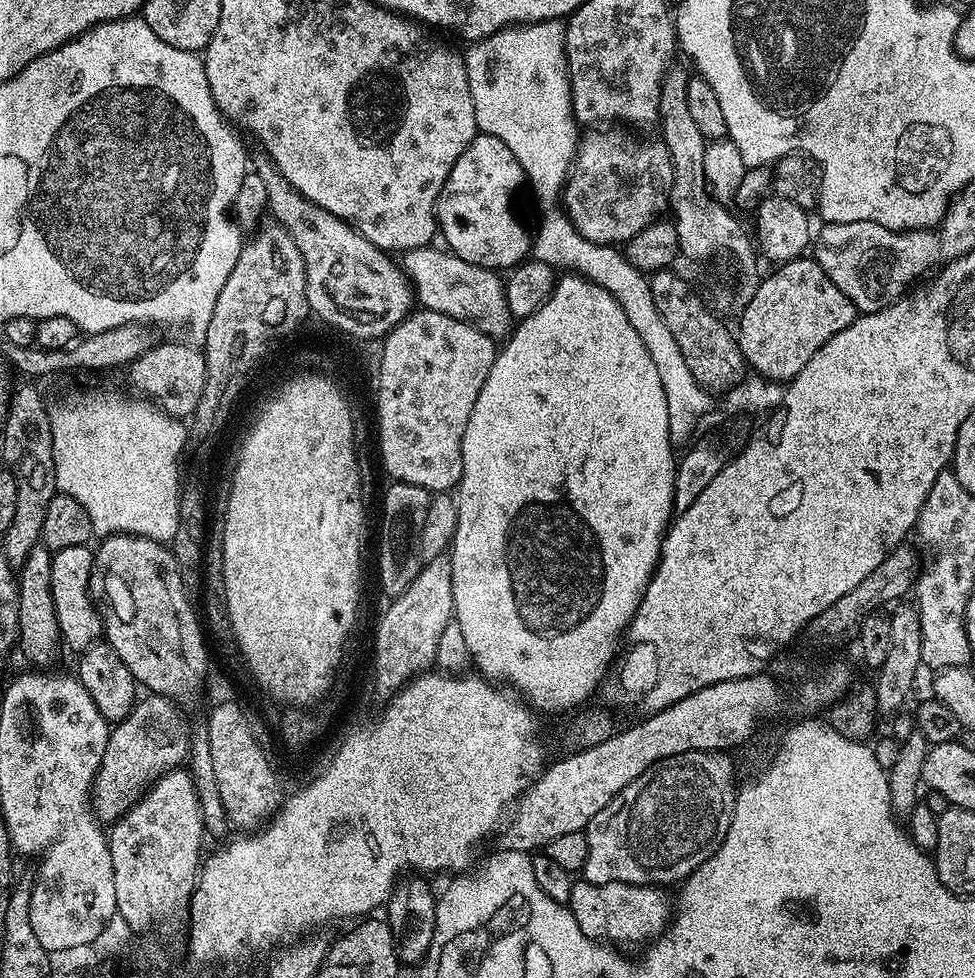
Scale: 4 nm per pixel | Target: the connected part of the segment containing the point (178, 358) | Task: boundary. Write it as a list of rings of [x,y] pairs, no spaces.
[[[153,343],[127,369],[137,393],[143,394],[153,404],[159,404],[164,411],[177,418],[188,418],[195,413],[202,398],[202,390],[208,377],[208,363],[204,361],[203,351],[188,344]]]

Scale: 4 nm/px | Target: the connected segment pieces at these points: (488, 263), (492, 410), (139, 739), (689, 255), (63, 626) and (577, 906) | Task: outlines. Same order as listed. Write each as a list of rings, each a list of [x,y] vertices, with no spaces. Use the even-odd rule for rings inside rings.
[[[477,134],[470,146],[462,150],[458,162],[454,162],[454,170],[450,170],[440,197],[436,199],[438,229],[446,234],[451,252],[466,262],[493,270],[512,270],[523,264],[530,252],[530,232],[520,225],[519,218],[512,213],[512,199],[515,198],[516,191],[520,187],[523,189],[525,184],[522,166],[518,158],[514,158],[514,153],[506,147],[506,142],[493,136]]]
[[[561,275],[549,297],[513,327],[503,344],[496,353],[494,366],[490,366],[490,374],[486,374],[478,402],[474,402],[474,410],[470,410],[466,434],[462,434],[462,478],[456,496],[458,526],[450,549],[454,620],[462,628],[466,650],[474,668],[476,664],[475,671],[479,675],[485,680],[511,686],[541,713],[564,712],[567,708],[586,703],[595,694],[608,667],[611,664],[613,667],[617,659],[628,623],[634,618],[656,563],[660,561],[664,533],[668,531],[674,516],[672,503],[678,456],[672,453],[674,445],[662,378],[658,378],[658,370],[642,338],[638,338],[634,326],[630,326],[626,310],[622,310],[622,306],[618,306],[618,302],[602,286],[584,276]]]
[[[153,694],[145,697],[145,700],[144,697],[137,699],[127,718],[109,731],[106,754],[102,754],[102,766],[92,783],[92,803],[96,819],[101,822],[119,820],[159,776],[177,771],[189,759],[189,721],[184,721],[183,714],[171,699]]]
[[[671,69],[664,77],[659,96],[659,135],[674,166],[674,184],[672,193],[668,196],[670,216],[678,230],[680,256],[683,259],[721,260],[728,267],[728,277],[725,280],[712,280],[708,284],[709,290],[712,291],[711,303],[717,309],[733,308],[733,313],[739,314],[746,302],[754,298],[754,290],[758,290],[762,279],[762,271],[760,272],[759,266],[756,265],[758,252],[749,229],[747,232],[724,209],[727,207],[708,190],[706,170],[702,166],[702,158],[706,156],[706,141],[687,107],[688,77],[687,71]]]
[[[88,544],[66,546],[66,550],[58,550],[54,553],[50,566],[50,584],[54,594],[54,608],[60,626],[60,634],[63,643],[67,647],[69,644],[76,654],[85,652],[102,636],[101,616],[89,588],[93,555],[93,549]]]
[[[583,878],[577,879],[570,890],[570,898],[566,907],[574,914],[582,934],[591,940],[599,940],[609,946],[624,946],[620,944],[647,945],[649,942],[664,935],[674,916],[674,904],[668,900],[667,891],[647,884],[623,884],[622,882],[606,882],[592,884]]]

